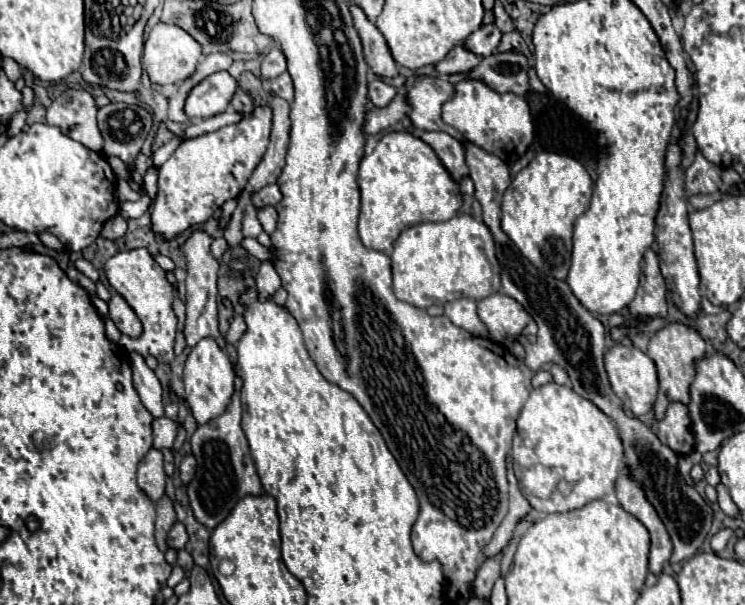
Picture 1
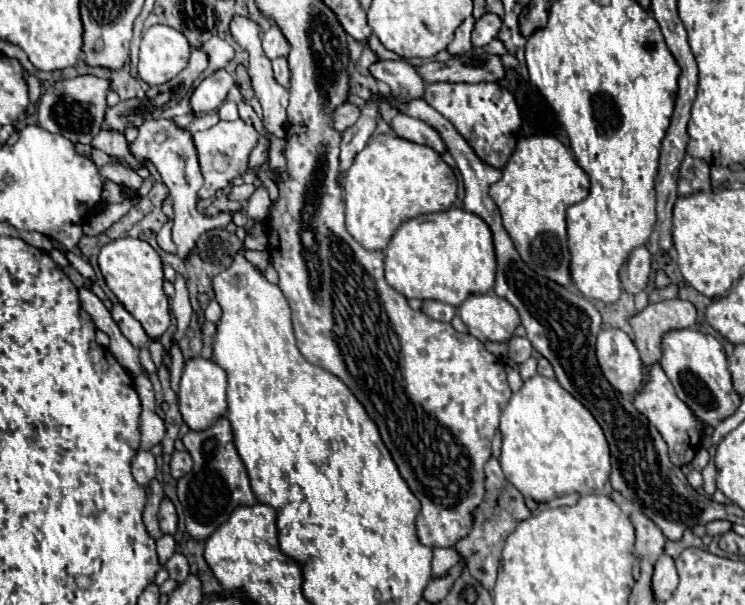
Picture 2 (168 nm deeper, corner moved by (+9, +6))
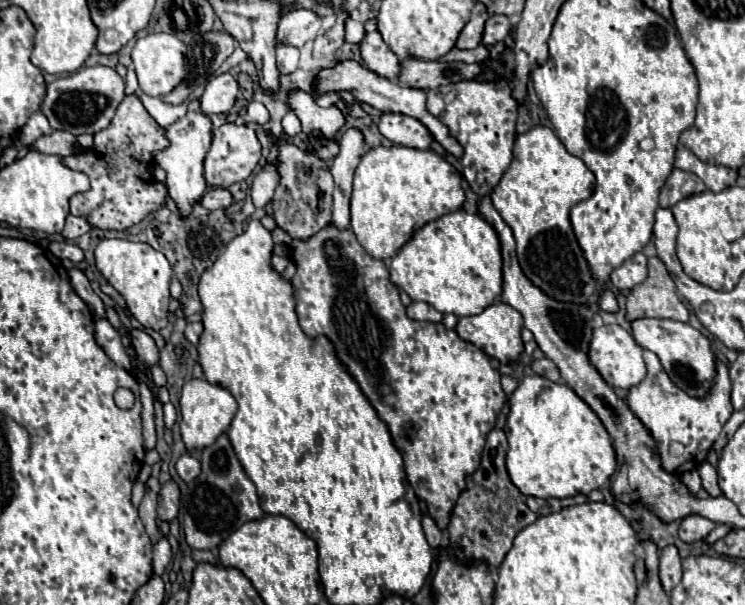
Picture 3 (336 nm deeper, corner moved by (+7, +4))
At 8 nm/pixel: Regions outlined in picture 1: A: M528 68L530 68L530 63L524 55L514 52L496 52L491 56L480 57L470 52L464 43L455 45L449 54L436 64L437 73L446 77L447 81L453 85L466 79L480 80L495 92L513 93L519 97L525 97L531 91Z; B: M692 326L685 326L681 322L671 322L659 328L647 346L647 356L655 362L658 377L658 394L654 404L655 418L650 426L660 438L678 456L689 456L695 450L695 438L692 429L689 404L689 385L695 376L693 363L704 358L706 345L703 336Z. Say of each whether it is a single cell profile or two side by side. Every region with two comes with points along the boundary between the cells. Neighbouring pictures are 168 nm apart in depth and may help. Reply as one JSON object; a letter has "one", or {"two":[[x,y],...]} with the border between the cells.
{"A":{"two":[[482,57],[477,65],[469,71],[465,73],[451,73],[446,77]]},"B":{"two":[[686,405],[680,401],[673,400],[666,406],[661,418],[655,417]]}}

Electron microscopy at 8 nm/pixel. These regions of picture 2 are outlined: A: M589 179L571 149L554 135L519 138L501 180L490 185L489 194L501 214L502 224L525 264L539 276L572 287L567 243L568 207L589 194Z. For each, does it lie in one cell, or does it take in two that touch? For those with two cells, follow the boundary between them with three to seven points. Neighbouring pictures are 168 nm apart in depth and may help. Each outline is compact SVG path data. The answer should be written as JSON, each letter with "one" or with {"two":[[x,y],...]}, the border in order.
{"A":"one"}

